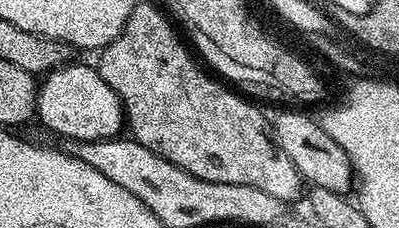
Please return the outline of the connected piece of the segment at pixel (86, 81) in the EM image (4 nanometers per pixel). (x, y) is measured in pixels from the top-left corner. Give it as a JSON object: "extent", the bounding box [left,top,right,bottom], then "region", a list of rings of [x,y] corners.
{"extent":[37,62,125,141],"region":[[[68,62],[54,72],[46,73],[39,84],[39,98],[37,101],[37,120],[47,128],[52,128],[59,136],[68,136],[68,141],[80,140],[114,140],[124,131],[125,117],[123,104],[119,95],[101,78],[98,67],[87,64]]]}

